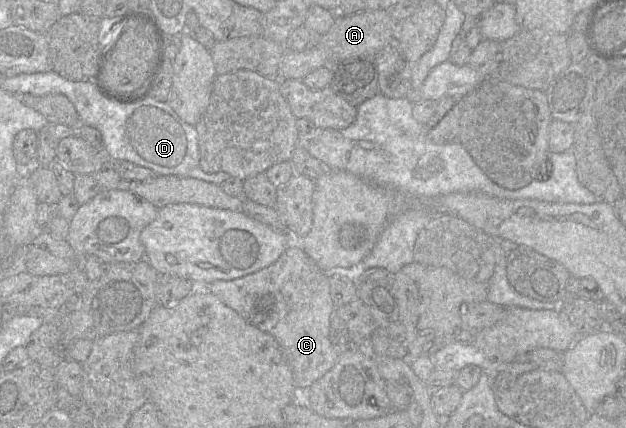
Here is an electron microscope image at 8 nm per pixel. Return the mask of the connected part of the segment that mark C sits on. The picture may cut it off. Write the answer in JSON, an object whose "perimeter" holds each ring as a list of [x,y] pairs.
{"perimeter":[[[291,242],[271,265],[234,280],[216,280],[210,284],[210,290],[248,323],[276,339],[291,369],[297,390],[306,391],[312,383],[328,372],[339,358],[329,339],[330,320],[336,309],[330,295],[329,279],[328,274],[317,266],[298,242]]]}

